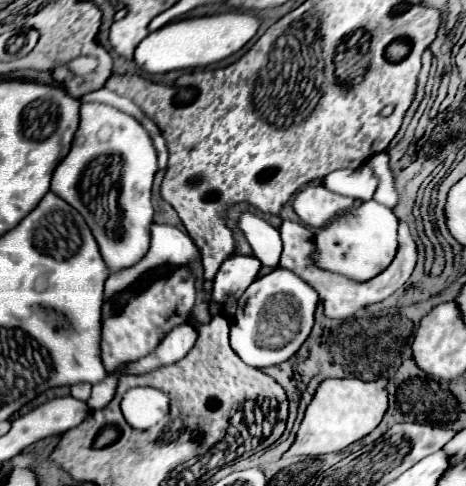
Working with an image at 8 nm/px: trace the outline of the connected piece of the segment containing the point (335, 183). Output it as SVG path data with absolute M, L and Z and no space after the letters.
M367 164L355 168L355 170L335 170L325 176L323 180L325 188L329 188L335 194L349 196L355 200L371 200L373 190L377 186L377 178L373 176L371 168Z

